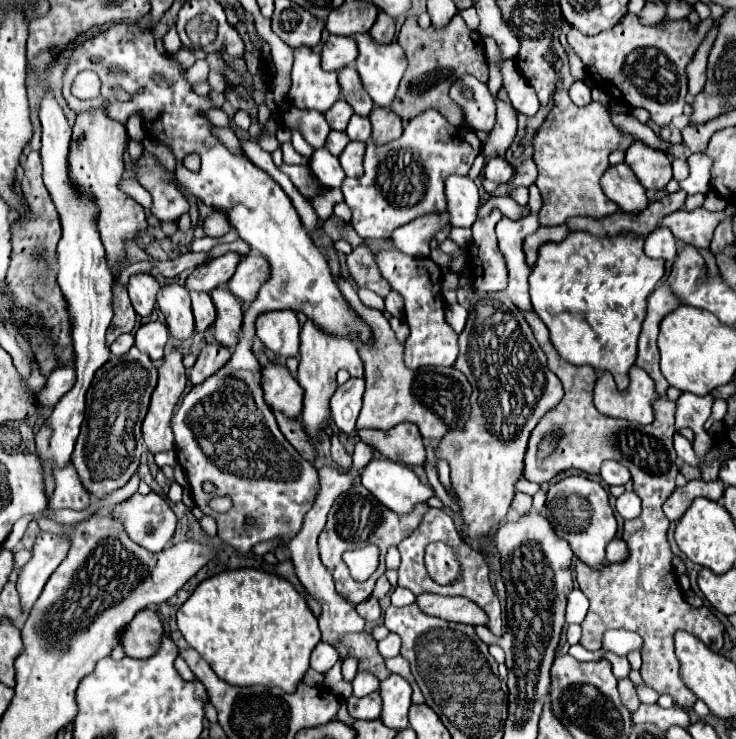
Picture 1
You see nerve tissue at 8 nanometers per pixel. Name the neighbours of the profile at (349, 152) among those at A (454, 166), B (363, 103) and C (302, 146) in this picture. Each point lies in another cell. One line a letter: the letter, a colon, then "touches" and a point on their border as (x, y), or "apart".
A: touches (362, 165)
B: apart
C: apart

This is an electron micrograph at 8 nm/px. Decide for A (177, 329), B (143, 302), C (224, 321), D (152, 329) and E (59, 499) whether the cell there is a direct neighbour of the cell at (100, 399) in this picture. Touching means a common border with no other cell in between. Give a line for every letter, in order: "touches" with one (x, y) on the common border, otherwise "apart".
A: apart
B: apart
C: apart
D: touches (144, 352)
E: touches (80, 481)

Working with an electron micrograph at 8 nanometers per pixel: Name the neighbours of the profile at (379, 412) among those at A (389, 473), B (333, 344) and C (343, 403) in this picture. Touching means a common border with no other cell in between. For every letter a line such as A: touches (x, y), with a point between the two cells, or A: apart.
A: apart
B: touches (360, 358)
C: touches (361, 404)

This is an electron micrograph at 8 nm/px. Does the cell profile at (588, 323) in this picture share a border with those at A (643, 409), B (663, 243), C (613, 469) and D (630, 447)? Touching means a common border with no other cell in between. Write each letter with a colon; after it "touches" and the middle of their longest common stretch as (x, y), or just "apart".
A: touches (614, 379)
B: touches (652, 257)
C: apart
D: touches (557, 350)

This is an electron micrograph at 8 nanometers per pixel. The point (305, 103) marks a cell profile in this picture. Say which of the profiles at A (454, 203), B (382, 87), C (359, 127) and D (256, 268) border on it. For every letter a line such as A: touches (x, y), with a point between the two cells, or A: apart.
A: apart
B: apart
C: apart
D: apart

